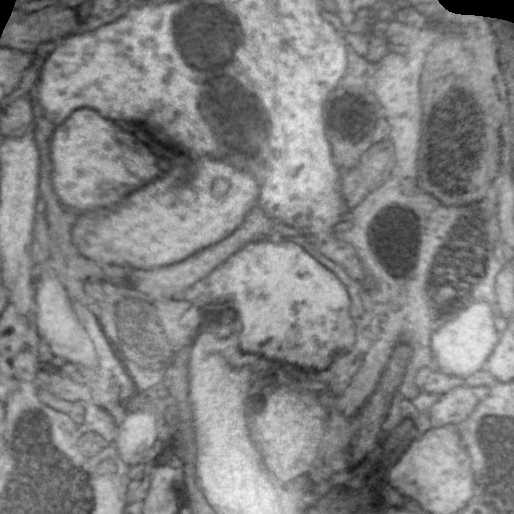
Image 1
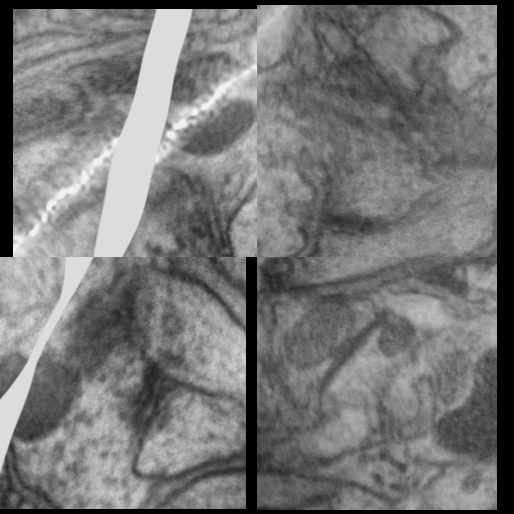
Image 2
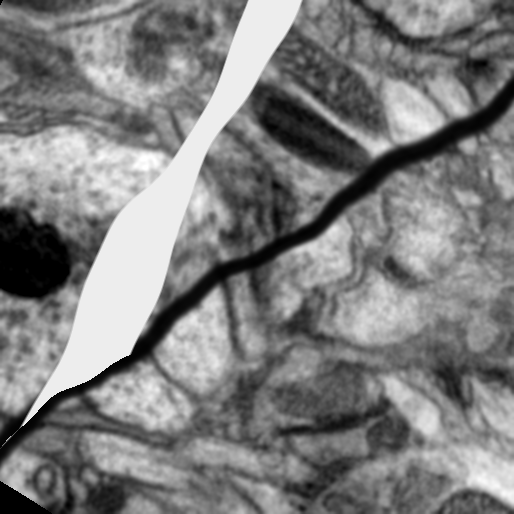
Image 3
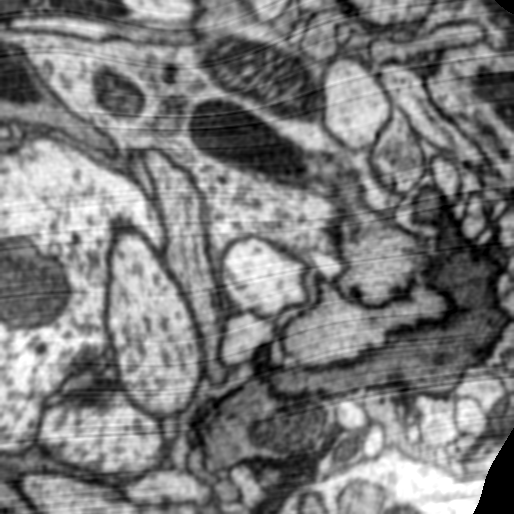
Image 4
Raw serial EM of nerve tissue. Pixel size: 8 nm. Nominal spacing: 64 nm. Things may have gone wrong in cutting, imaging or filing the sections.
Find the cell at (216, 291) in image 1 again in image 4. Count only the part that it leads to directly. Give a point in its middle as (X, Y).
(261, 277)

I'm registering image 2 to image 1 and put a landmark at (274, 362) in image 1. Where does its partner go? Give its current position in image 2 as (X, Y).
(324, 220)

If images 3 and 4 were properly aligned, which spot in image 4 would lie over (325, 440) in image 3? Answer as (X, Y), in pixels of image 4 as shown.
(286, 469)

